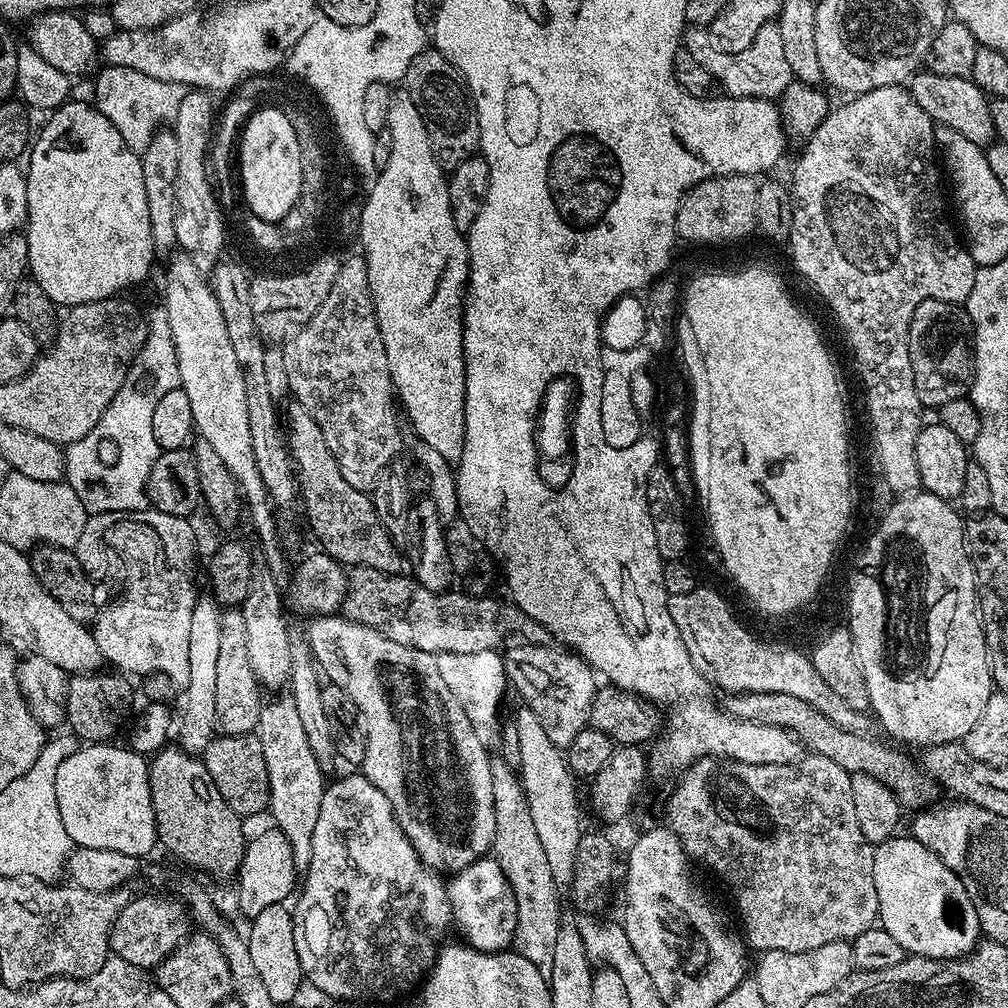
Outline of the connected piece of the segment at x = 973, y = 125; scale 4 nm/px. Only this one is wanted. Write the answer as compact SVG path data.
M920 70L910 81L910 91L914 102L918 102L939 127L958 130L958 134L981 146L996 140L994 118L990 118L990 97L971 78L946 78L946 74Z

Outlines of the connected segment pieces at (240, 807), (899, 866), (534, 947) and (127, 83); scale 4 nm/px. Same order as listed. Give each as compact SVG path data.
M217 735L206 746L202 754L206 770L210 770L210 778L214 778L214 786L218 786L218 794L226 798L226 806L234 810L242 818L256 816L268 808L270 798L270 782L266 774L266 758L262 754L262 742L259 736Z
M897 834L875 845L874 890L878 890L879 927L902 942L905 953L954 960L981 943L974 902L955 874L911 834Z
M500 758L491 761L494 792L494 842L491 855L500 863L510 886L514 890L514 902L518 902L518 926L514 930L514 948L526 962L530 962L547 980L554 970L554 945L558 939L558 930L562 923L560 917L560 896L558 885L550 874L550 865L546 862L546 853L542 851L542 842L538 842L538 833L534 830L534 818L530 818L530 806L526 802L524 786L520 777Z
M104 66L95 73L94 79L96 81L94 107L106 118L110 118L118 134L122 134L126 146L130 146L130 150L138 153L147 150L156 132L175 121L178 106L186 93L183 84L162 82L158 78L150 78L150 74L142 74L129 68Z

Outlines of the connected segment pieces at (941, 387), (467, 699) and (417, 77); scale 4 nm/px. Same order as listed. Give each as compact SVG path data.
M927 300L914 310L914 318L910 318L910 362L914 370L914 386L918 390L918 398L925 409L939 410L946 402L954 402L967 397L972 387L972 370L974 367L974 349L972 346L972 321L961 305Z
M482 650L476 654L439 654L436 656L438 670L446 686L450 686L450 694L458 698L458 706L466 710L466 718L470 718L470 726L474 726L474 734L478 734L478 742L492 750L499 745L502 717L500 718L500 703L504 700L504 688L509 687L508 675L504 672L504 658L499 651Z
M425 47L410 62L402 81L403 87L414 98L414 106L418 106L418 114L422 114L422 122L426 122L426 134L430 134L430 146L434 150L434 158L438 166L445 170L458 167L466 158L477 155L480 146L480 127L476 117L476 107L472 105L472 95L468 92L468 84L451 62L437 52L435 47Z

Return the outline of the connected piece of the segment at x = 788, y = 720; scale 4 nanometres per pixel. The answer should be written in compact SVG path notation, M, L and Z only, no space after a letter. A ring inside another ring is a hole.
M737 692L725 695L723 699L722 707L729 716L737 716L742 722L754 722L758 726L778 726L796 737L809 753L830 758L830 762L838 762L838 766L847 772L861 772L878 778L878 782L886 785L905 809L923 810L941 799L940 785L906 753L895 752L891 743L883 744L875 740L872 734L851 732L842 730L842 726L834 726L826 714L814 710L814 706L810 706L810 702L802 702L802 698L793 698L790 694Z

